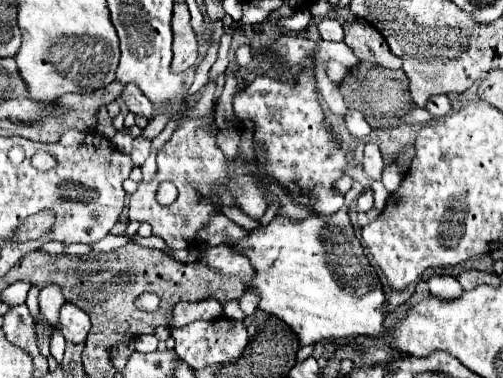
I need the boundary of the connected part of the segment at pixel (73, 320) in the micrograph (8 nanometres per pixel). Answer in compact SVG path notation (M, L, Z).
M66 302L60 310L60 324L56 326L62 330L66 340L80 344L85 342L90 332L90 316L70 302Z

